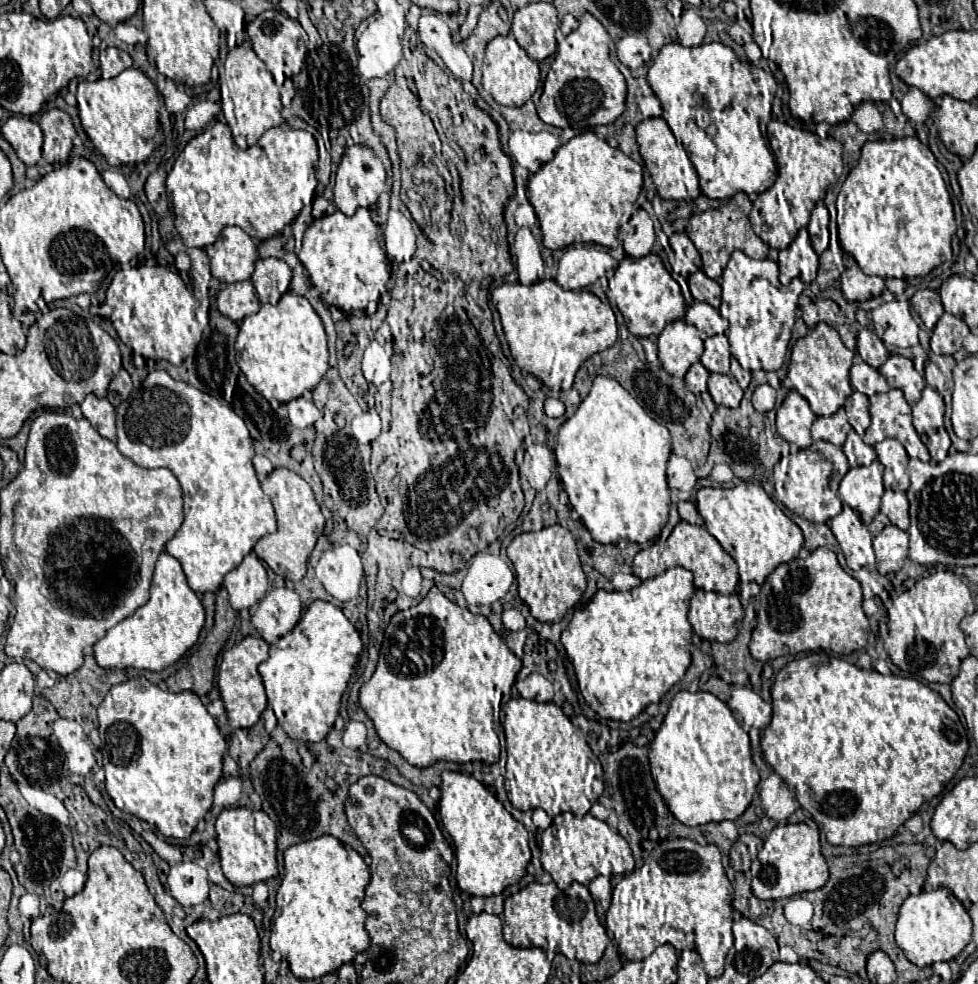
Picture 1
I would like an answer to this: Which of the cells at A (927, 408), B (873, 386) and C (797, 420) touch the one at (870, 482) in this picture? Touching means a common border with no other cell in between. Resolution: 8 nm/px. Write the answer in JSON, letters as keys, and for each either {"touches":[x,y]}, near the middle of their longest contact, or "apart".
{"A":"apart","B":"apart","C":"apart"}

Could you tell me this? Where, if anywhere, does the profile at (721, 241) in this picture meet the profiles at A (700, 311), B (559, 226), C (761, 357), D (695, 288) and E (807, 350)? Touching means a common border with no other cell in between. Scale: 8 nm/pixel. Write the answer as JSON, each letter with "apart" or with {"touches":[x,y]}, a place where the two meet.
{"A":"apart","B":"apart","C":{"touches":[745,254]},"D":{"touches":[709,276]},"E":"apart"}

